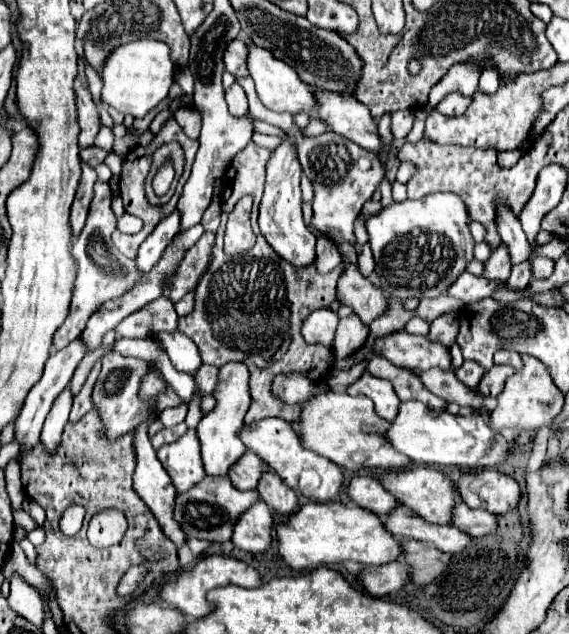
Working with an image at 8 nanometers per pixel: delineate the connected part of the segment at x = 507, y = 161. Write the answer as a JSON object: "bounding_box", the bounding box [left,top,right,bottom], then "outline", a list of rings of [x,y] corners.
{"bounding_box":[498,145,526,167],"outline":[[[526,145],[522,149],[516,149],[516,151],[504,151],[504,153],[498,153],[498,165],[500,167],[512,167],[526,151]]]}

